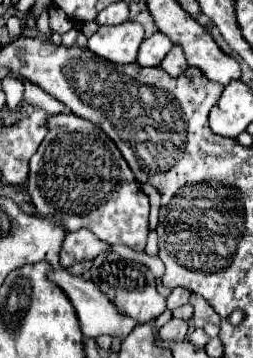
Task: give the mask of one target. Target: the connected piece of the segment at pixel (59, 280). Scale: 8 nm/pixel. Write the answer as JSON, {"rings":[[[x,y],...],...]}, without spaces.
{"rings":[[[65,267],[49,271],[47,279],[51,279],[57,287],[61,287],[63,293],[69,297],[69,301],[73,303],[77,317],[79,317],[79,323],[81,323],[81,331],[85,337],[95,339],[99,335],[109,335],[109,337],[123,341],[129,335],[129,331],[137,325],[137,321],[133,317],[125,317],[125,313],[121,313],[121,309],[117,309],[117,305],[107,295],[103,295],[101,289],[93,281],[85,281],[81,275],[73,275]]]}

